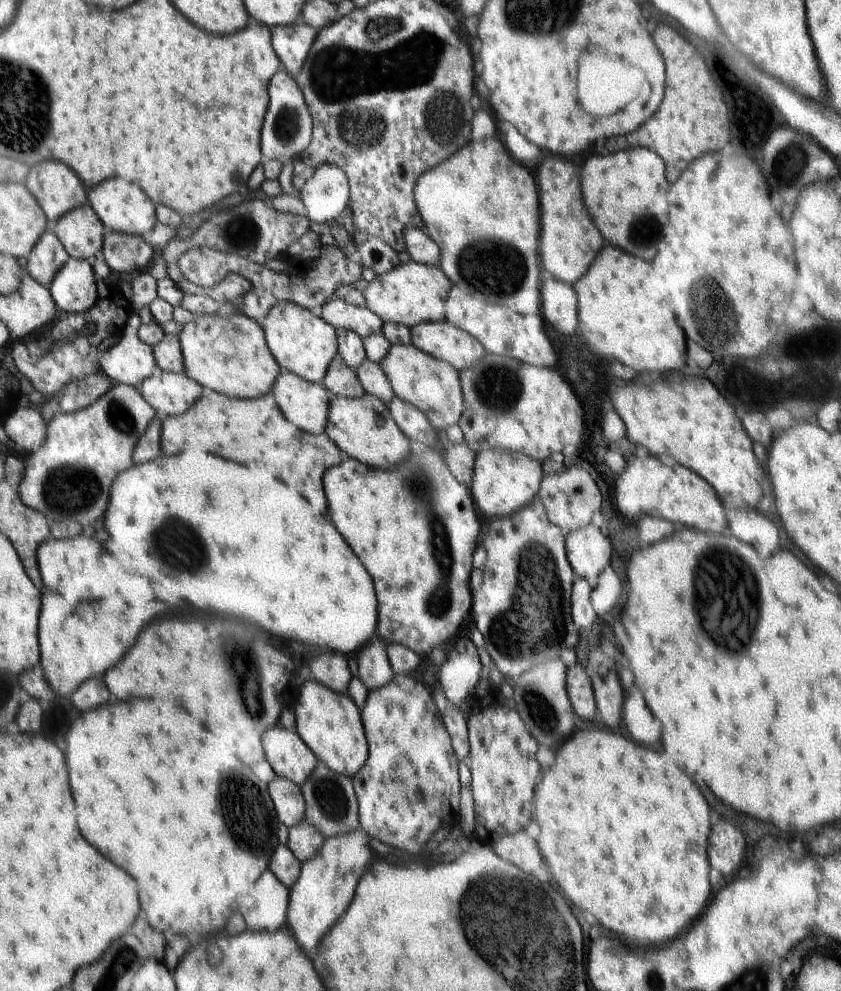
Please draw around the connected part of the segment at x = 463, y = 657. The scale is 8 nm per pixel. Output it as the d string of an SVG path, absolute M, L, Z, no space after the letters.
M458 638L441 666L439 680L444 694L448 702L459 707L468 696L474 695L480 680L482 664L474 642Z

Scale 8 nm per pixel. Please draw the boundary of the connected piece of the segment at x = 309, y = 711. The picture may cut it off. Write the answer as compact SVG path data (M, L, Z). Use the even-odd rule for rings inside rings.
M304 681L293 705L296 730L302 742L332 772L354 778L366 764L369 750L360 709L347 694L338 694L320 682Z

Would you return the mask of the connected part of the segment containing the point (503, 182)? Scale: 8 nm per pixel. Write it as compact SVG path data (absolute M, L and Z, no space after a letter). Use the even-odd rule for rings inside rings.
M500 134L484 140L471 140L442 164L428 170L414 188L416 202L425 233L440 248L440 269L453 286L464 288L473 297L488 302L510 304L518 314L538 314L541 310L539 236L541 212L537 181L516 164L506 152Z

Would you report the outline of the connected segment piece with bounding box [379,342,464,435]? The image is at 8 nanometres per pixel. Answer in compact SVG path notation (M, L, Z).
M411 342L407 345L390 345L388 354L379 365L395 396L421 410L441 435L450 426L459 424L464 410L463 392L459 372L448 362L426 354Z

